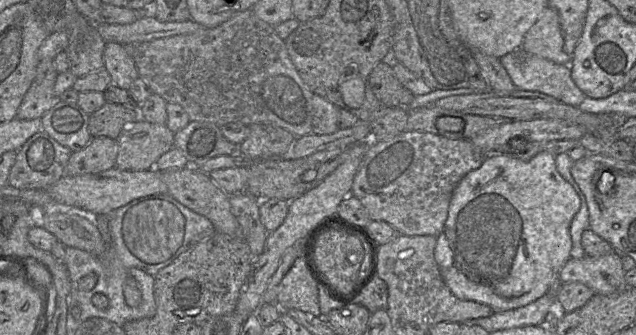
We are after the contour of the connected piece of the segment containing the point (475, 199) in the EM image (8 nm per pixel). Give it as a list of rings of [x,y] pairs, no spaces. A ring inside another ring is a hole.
[[[546,151],[540,152],[529,161],[523,161],[503,153],[486,155],[482,165],[466,174],[456,185],[451,196],[444,228],[437,236],[434,256],[444,283],[458,299],[475,301],[488,305],[493,312],[516,309],[536,301],[548,292],[555,280],[559,279],[561,268],[571,258],[572,241],[570,236],[570,224],[579,211],[580,205],[581,201],[578,194],[572,185],[558,172],[555,156],[551,153]]]

